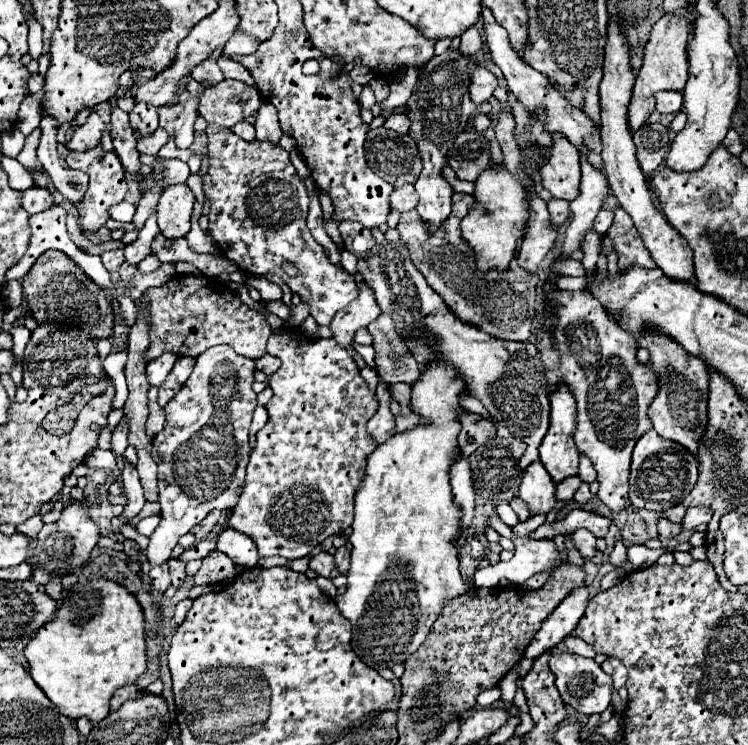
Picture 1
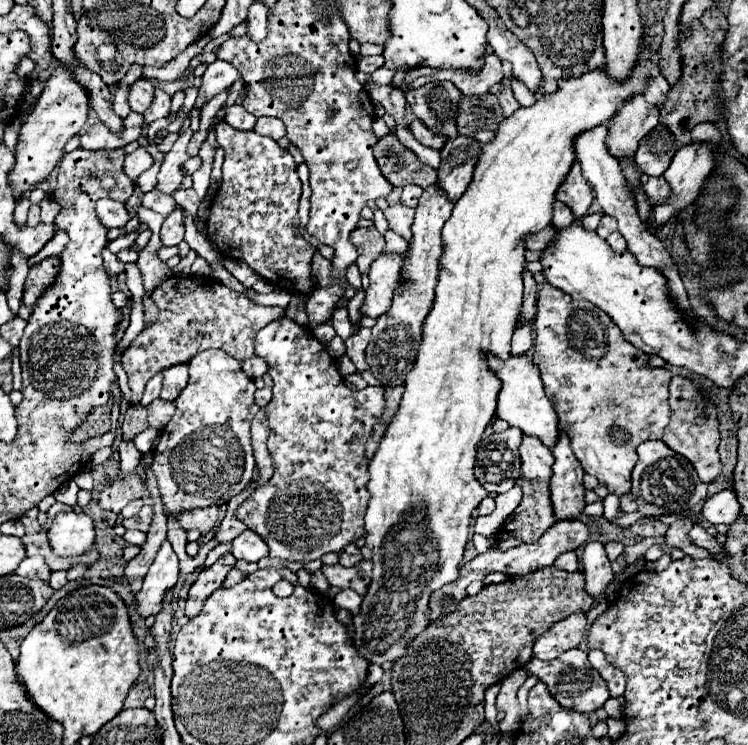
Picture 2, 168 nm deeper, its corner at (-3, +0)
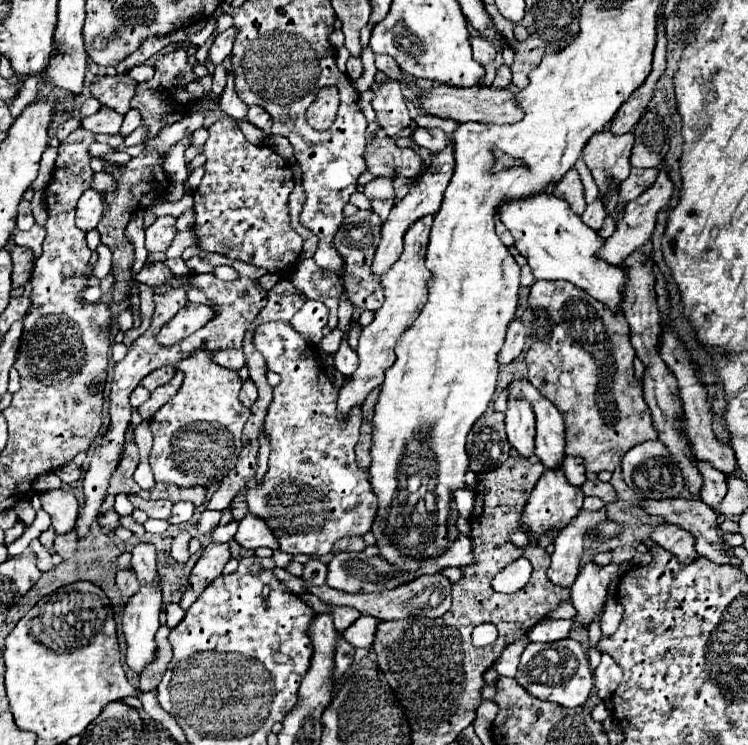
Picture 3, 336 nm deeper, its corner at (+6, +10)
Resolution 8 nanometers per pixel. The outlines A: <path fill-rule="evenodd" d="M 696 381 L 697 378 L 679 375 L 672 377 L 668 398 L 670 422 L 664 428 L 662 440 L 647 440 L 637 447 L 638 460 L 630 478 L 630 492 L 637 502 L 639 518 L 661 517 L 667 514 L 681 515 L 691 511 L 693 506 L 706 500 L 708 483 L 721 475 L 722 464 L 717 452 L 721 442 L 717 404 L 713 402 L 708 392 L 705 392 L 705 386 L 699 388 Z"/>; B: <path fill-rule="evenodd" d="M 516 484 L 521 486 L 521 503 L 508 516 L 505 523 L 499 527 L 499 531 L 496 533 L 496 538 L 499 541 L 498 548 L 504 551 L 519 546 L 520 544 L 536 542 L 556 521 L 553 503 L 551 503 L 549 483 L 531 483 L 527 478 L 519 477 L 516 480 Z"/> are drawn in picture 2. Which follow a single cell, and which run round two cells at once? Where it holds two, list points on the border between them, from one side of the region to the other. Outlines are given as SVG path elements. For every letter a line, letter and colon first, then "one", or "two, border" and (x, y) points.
A: two, border (661, 440), (682, 455), (694, 467), (696, 474), (707, 483)
B: one

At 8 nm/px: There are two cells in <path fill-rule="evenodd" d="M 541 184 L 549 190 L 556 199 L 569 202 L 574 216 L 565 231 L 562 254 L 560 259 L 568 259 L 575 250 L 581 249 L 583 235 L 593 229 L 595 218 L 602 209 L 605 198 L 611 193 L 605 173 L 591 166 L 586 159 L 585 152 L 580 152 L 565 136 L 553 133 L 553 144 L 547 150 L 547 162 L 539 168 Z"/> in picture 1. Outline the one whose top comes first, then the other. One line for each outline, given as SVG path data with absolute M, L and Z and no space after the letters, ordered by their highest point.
M553 133L547 162L539 168L541 184L556 199L572 202L580 195L580 151L565 136Z
M584 151L580 152L580 161L580 195L569 203L574 217L565 231L560 259L568 259L571 253L581 249L583 235L593 229L596 215L611 193L605 173L589 164Z

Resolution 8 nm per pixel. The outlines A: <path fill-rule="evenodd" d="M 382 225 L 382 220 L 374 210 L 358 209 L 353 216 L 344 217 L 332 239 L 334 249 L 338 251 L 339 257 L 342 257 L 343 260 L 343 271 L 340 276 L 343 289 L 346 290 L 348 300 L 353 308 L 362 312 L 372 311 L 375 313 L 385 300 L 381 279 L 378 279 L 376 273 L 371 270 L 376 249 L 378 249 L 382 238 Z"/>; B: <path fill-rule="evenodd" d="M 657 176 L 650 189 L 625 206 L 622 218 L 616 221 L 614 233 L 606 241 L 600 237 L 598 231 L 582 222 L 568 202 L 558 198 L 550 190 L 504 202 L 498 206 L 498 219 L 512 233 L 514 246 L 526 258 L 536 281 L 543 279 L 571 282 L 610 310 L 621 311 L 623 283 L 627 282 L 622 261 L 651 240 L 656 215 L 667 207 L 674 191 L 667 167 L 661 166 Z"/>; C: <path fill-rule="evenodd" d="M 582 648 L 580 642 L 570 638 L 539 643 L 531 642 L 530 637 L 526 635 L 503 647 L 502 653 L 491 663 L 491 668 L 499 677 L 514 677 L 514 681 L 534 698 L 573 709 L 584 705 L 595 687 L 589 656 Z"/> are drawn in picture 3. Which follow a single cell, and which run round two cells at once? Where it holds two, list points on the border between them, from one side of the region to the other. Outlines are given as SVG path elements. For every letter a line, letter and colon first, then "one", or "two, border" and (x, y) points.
A: one
B: two, border (605, 241), (597, 250), (596, 255), (611, 265), (620, 265)
C: two, border (531, 642), (521, 651), (514, 676)

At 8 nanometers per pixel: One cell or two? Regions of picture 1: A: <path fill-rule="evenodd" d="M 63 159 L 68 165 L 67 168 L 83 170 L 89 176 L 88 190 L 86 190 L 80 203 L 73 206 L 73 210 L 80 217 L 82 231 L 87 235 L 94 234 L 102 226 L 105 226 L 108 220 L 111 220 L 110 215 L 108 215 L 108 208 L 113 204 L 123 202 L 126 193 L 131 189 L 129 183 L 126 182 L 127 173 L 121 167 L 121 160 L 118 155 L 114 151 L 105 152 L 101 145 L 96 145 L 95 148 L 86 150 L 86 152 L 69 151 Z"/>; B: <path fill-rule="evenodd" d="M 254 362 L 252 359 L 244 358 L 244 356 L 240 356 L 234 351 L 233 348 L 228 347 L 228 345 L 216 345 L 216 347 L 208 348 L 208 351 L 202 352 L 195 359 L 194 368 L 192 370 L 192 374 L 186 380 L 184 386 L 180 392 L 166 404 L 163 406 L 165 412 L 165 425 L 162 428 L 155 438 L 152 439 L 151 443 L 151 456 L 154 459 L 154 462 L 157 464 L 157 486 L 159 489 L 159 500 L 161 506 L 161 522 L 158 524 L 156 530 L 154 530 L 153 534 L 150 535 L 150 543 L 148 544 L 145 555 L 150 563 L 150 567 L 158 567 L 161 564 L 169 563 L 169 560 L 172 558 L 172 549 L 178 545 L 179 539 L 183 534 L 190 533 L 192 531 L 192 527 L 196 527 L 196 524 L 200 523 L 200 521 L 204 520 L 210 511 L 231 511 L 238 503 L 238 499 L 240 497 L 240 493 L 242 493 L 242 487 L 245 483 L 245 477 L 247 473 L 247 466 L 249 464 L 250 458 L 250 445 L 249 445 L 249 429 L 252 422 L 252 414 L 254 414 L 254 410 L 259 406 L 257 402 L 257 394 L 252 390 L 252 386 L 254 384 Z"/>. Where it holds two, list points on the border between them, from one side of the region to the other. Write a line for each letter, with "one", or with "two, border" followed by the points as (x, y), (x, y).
A: one
B: one

